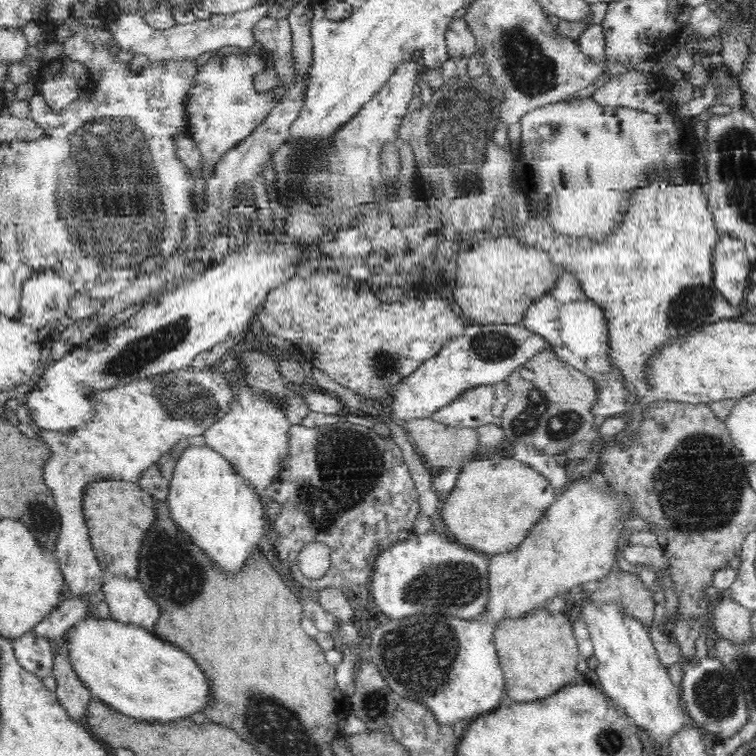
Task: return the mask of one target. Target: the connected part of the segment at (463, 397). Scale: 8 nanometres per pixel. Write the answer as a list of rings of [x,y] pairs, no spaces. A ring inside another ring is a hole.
[[[480,384],[464,390],[456,400],[439,408],[429,416],[442,424],[456,428],[478,428],[500,420],[492,409],[496,395],[493,384]]]

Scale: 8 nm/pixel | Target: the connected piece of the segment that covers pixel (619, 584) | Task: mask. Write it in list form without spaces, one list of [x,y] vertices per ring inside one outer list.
[[[615,568],[595,582],[590,599],[594,604],[615,600],[625,612],[640,620],[646,628],[654,624],[657,602],[652,596],[652,588],[645,586],[642,579],[634,573]]]

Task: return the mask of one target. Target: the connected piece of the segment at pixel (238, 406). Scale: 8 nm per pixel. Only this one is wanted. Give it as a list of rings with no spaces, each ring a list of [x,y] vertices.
[[[248,385],[245,388],[230,386],[234,396],[228,404],[228,412],[216,420],[203,436],[205,445],[213,448],[229,460],[234,468],[245,476],[258,495],[265,499],[265,490],[280,470],[280,462],[288,452],[288,420],[284,403]]]

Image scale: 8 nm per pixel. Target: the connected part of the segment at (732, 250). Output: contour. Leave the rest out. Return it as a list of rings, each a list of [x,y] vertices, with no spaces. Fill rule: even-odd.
[[[725,235],[712,252],[712,282],[716,291],[735,309],[742,304],[746,278],[751,276],[755,262],[748,258],[744,240]]]

